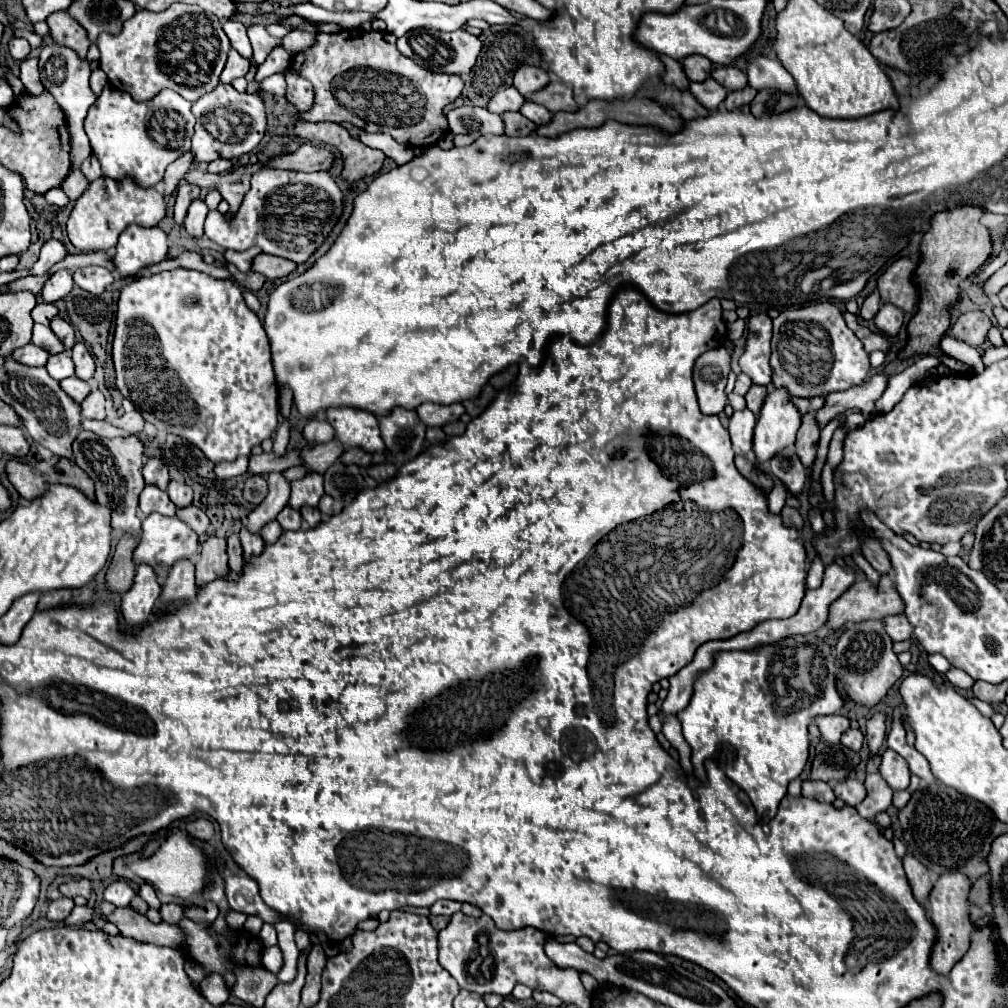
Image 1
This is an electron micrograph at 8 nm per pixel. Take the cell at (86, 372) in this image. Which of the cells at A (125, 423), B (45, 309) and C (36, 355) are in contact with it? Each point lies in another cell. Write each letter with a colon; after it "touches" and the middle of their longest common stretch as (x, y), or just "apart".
A: apart
B: apart
C: apart

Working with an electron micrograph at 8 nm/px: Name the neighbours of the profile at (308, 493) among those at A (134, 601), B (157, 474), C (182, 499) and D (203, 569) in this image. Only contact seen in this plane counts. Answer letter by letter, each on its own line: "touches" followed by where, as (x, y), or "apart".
A: apart
B: apart
C: apart
D: apart

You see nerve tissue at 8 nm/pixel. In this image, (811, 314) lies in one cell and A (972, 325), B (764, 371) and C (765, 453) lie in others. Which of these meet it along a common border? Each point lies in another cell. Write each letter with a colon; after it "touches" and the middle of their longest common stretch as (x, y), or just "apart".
A: apart
B: touches (769, 360)
C: touches (782, 388)

